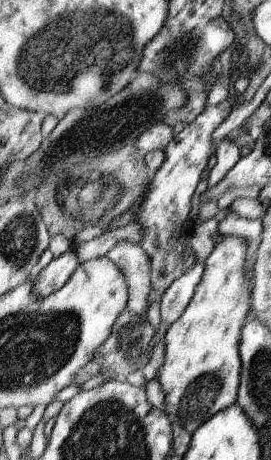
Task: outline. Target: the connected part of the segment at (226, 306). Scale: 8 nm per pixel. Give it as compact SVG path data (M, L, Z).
M223 235L222 240L215 243L214 251L204 261L205 270L191 302L187 305L185 312L173 324L170 324L163 340L166 353L157 379L165 394L164 410L172 421L186 428L189 434L193 434L206 420L238 400L238 388L242 376L242 359L239 356L238 340L242 326L246 322L245 314L249 310L245 304L245 298L250 291L249 281L253 278L253 273L245 276L243 272L243 266L247 260L245 254L247 254L247 245L244 240L236 236Z

